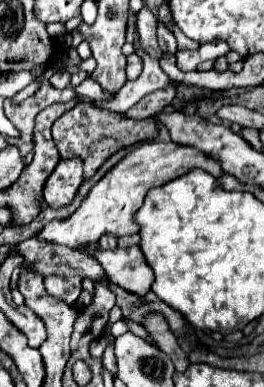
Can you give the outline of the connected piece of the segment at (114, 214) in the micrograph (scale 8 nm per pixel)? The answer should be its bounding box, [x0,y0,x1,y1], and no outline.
[37,142,223,250]

